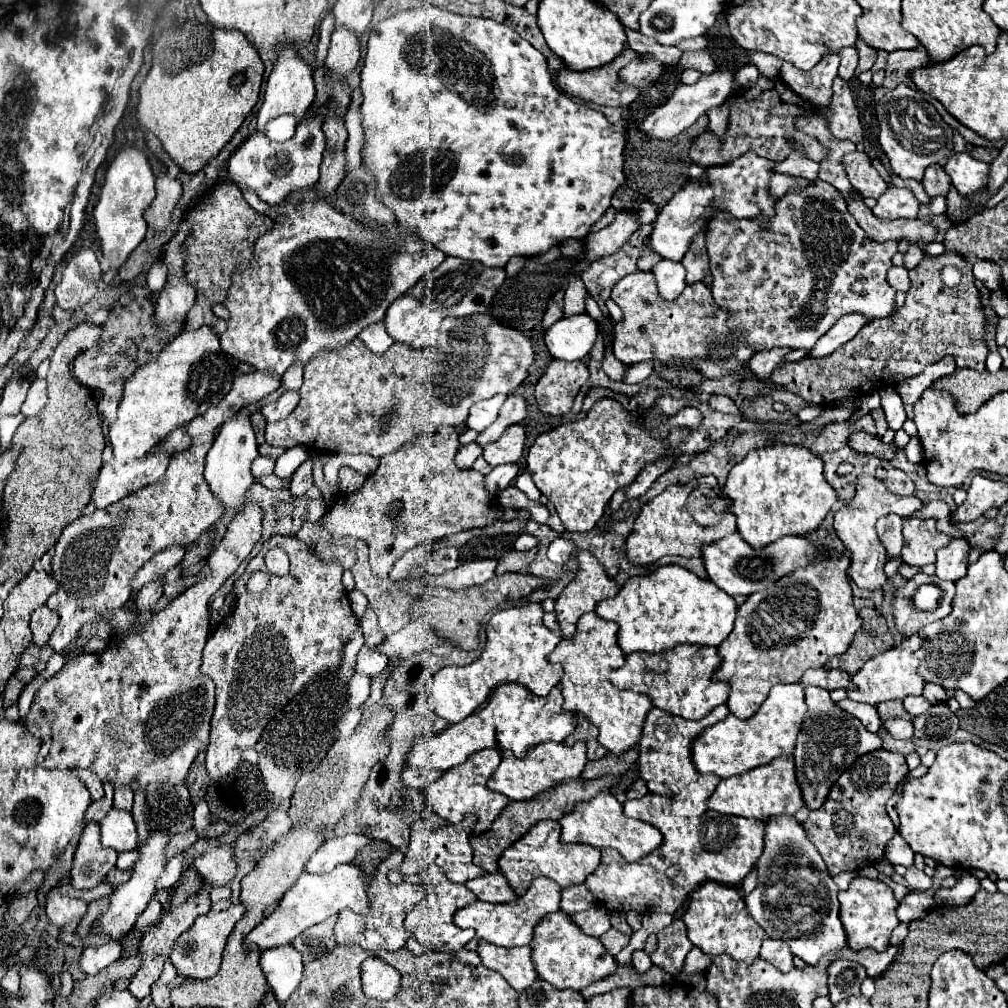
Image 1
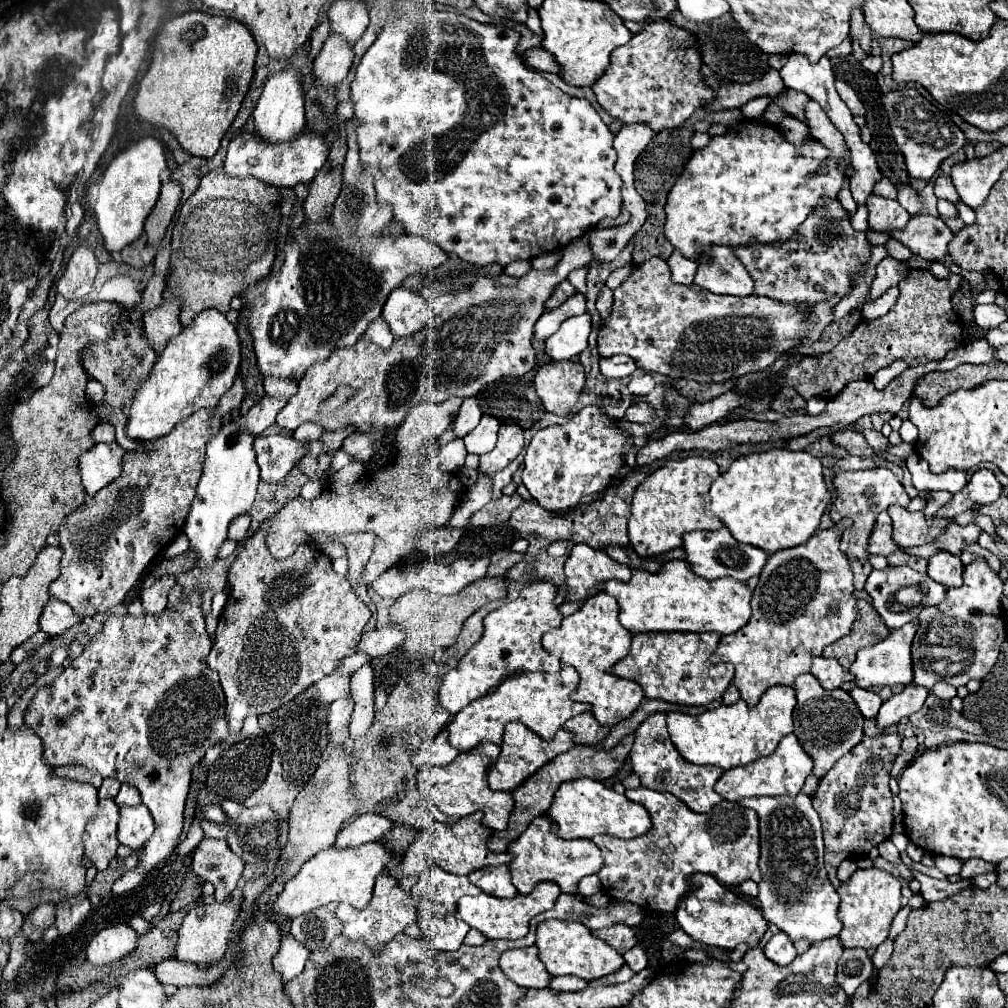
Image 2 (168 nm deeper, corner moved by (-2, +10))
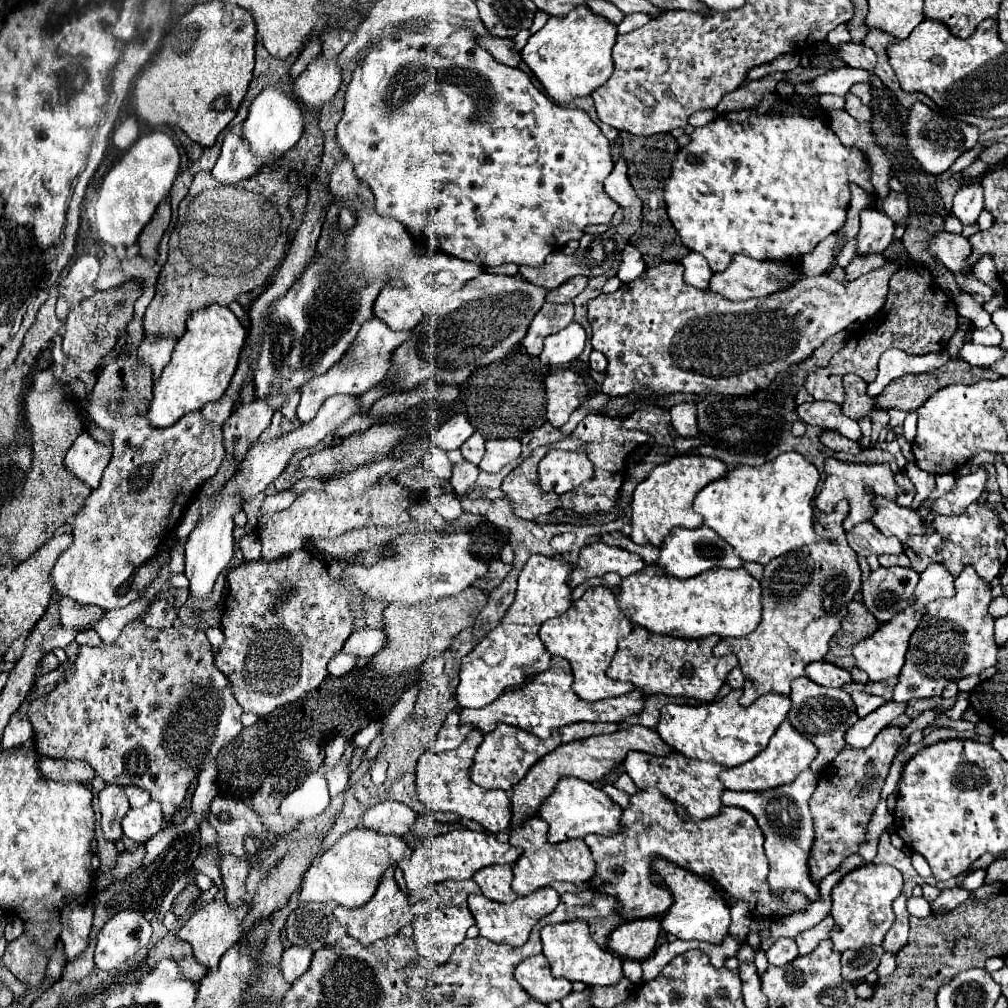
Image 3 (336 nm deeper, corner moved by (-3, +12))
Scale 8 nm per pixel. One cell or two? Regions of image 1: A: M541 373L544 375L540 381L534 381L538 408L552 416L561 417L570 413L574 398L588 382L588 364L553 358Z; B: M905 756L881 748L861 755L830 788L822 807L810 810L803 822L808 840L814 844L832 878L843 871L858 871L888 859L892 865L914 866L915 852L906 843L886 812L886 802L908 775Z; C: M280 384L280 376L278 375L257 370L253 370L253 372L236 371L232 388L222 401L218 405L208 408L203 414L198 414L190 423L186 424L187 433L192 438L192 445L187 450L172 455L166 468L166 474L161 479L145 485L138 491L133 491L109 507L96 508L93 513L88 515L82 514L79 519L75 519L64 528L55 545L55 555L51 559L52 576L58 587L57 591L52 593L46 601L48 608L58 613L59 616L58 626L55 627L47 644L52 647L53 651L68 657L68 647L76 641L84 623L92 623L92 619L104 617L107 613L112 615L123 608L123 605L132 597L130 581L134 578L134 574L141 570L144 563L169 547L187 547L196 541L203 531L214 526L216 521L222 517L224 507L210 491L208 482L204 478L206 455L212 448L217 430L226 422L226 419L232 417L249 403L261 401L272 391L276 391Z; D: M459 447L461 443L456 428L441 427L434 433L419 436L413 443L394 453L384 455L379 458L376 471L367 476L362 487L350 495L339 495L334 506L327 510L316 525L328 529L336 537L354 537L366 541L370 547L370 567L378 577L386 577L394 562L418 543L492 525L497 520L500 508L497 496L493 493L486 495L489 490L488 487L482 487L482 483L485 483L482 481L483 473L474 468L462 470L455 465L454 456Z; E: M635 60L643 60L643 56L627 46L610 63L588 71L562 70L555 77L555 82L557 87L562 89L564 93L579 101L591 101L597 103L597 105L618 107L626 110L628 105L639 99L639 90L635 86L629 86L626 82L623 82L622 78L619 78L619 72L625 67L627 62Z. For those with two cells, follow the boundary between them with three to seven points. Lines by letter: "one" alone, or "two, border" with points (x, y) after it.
A: one
B: two, border (897, 834), (885, 846), (885, 858)
C: one
D: one
E: one

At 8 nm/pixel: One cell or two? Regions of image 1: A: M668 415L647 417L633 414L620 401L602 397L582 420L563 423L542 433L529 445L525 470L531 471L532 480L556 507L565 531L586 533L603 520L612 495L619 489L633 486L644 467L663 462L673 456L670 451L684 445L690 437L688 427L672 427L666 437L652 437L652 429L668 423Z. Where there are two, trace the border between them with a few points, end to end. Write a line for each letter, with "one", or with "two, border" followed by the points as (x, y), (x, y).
A: one

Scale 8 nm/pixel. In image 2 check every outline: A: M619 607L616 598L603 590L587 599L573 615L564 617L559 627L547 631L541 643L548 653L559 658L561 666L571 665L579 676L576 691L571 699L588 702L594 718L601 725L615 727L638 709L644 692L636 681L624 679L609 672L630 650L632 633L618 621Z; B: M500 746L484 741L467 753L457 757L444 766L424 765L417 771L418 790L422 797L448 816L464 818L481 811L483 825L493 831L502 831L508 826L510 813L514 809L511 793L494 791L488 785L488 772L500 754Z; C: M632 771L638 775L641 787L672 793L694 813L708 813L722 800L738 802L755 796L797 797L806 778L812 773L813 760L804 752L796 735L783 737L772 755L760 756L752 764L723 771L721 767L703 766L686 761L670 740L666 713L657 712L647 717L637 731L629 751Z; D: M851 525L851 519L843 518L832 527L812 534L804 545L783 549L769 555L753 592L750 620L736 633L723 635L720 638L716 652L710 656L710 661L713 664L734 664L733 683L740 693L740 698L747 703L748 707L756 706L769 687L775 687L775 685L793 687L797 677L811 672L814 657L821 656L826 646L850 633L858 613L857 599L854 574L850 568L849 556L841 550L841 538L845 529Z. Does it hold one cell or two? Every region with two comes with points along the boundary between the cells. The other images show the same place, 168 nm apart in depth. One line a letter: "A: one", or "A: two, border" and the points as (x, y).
A: one
B: one
C: two, border (723, 771), (713, 787), (723, 799)
D: one

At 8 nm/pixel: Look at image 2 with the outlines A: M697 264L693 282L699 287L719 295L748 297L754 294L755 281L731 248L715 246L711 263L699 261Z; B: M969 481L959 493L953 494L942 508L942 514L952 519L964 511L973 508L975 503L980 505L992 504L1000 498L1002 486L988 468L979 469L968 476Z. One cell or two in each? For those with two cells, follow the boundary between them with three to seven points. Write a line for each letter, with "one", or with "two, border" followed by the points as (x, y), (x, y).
A: one
B: one

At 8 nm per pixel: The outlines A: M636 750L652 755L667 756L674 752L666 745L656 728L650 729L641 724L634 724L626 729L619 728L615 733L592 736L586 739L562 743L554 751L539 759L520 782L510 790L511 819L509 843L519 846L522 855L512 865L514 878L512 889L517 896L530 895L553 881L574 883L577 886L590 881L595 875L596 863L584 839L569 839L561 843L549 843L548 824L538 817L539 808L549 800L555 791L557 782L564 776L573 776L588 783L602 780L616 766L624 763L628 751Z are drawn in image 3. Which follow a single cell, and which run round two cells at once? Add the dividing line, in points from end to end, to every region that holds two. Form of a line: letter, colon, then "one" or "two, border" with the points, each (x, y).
A: two, border (537, 816), (531, 816), (520, 827), (510, 830)

